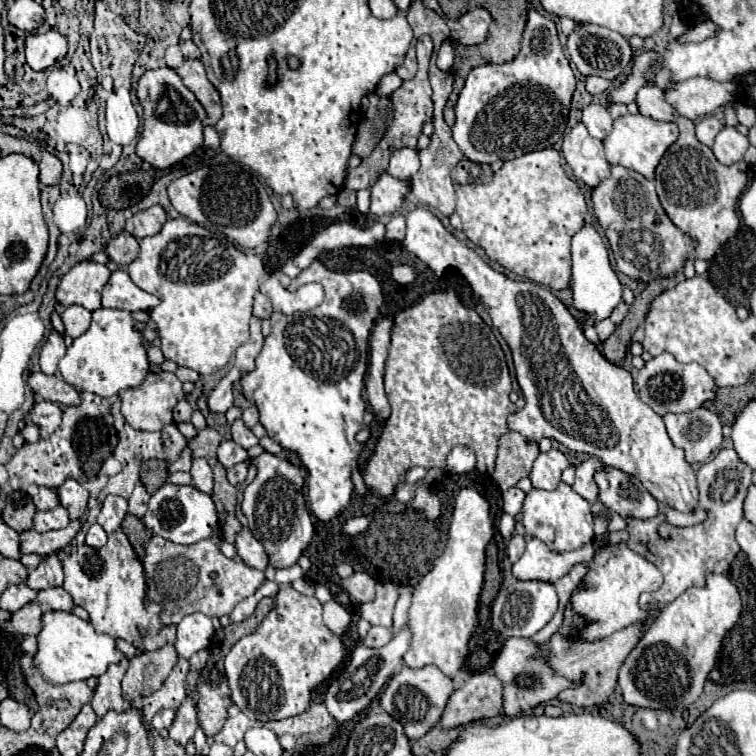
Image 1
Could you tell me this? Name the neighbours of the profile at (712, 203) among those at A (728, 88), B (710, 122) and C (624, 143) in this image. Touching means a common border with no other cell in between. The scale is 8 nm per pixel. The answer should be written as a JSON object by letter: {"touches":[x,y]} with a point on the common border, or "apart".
{"A":{"touches":[687,117]},"B":{"touches":[697,138]},"C":{"touches":[667,149]}}

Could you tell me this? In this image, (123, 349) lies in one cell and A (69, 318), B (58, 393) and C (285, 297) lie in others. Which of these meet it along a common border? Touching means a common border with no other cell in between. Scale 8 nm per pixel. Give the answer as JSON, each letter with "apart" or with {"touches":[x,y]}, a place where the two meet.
{"A":{"touches":[87,328]},"B":{"touches":[69,383]},"C":"apart"}

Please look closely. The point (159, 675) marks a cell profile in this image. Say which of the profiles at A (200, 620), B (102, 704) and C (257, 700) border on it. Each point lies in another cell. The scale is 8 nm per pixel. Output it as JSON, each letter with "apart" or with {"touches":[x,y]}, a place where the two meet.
{"A":{"touches":[176,651]},"B":{"touches":[122,679]},"C":"apart"}

